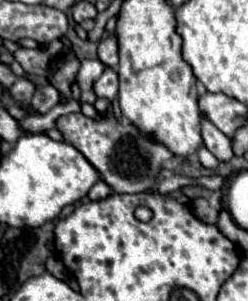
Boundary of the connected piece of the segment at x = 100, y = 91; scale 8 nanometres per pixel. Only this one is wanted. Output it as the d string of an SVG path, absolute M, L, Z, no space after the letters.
M105 69L101 73L101 77L97 81L93 81L93 91L97 97L115 99L117 97L117 85L119 85L117 73L113 69Z

